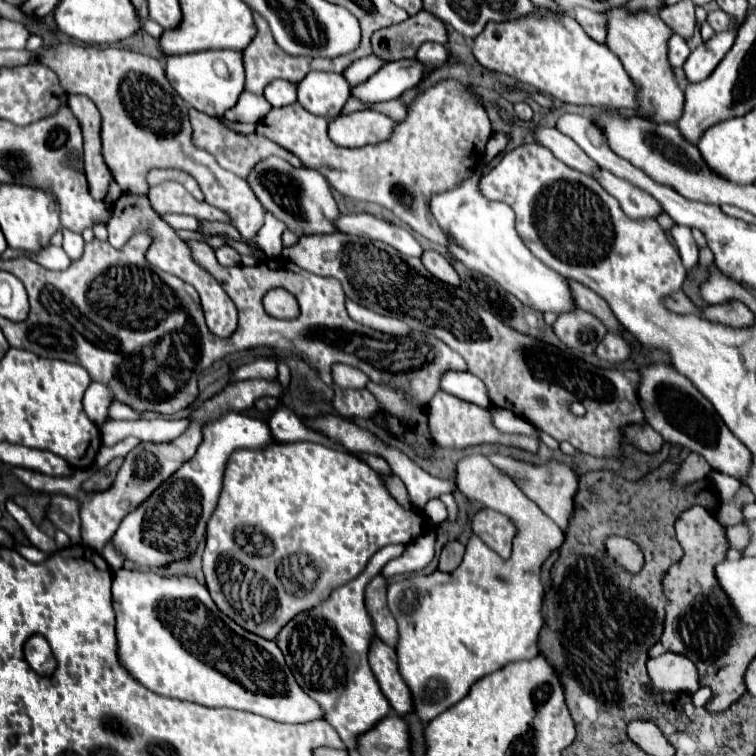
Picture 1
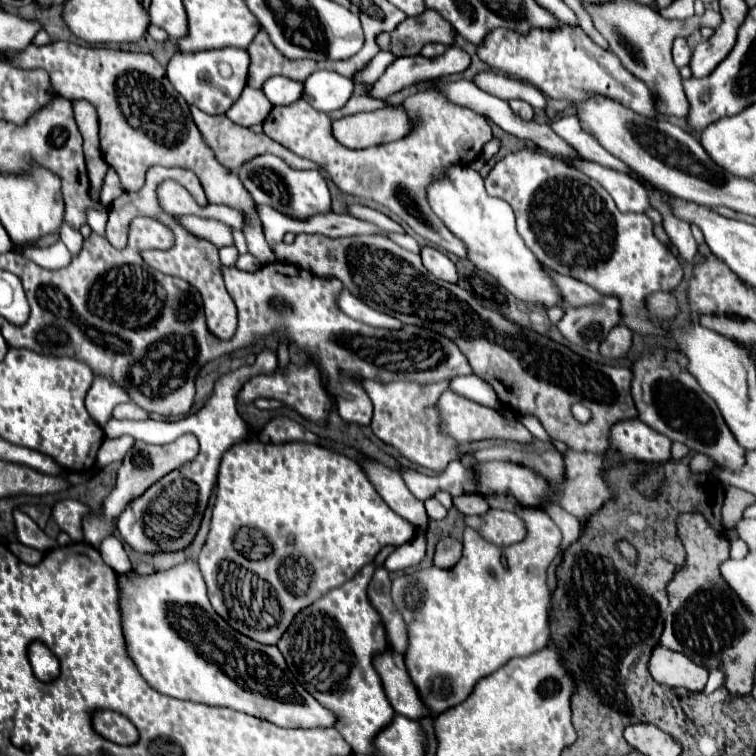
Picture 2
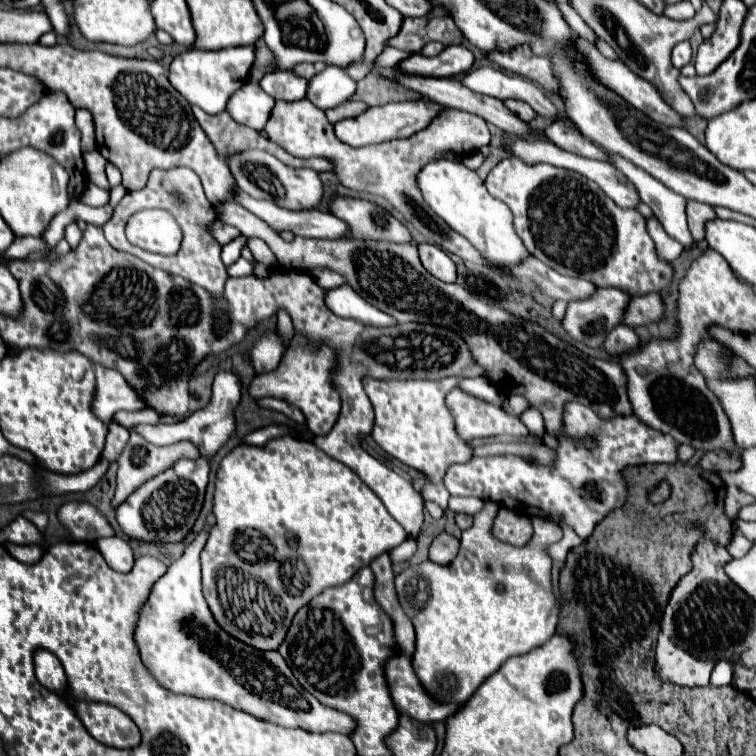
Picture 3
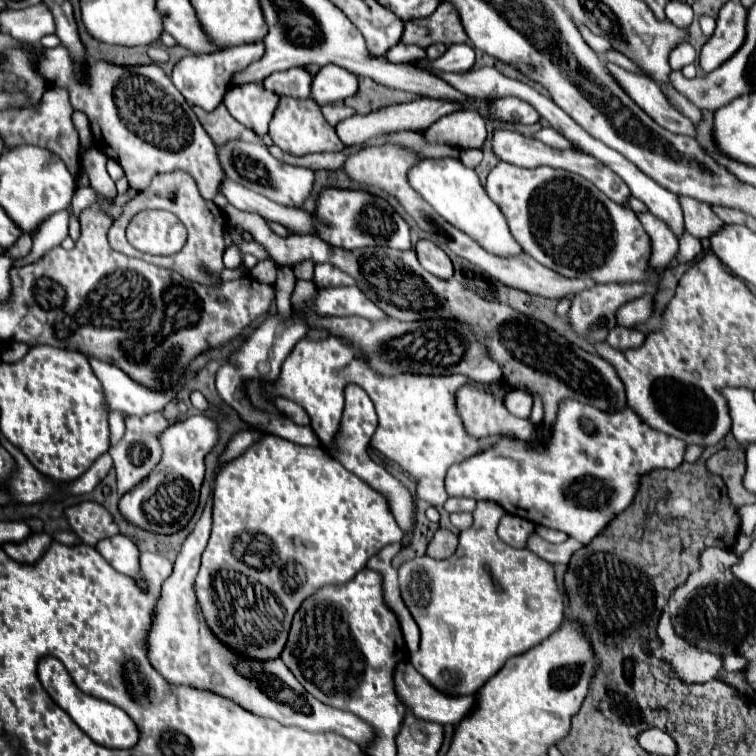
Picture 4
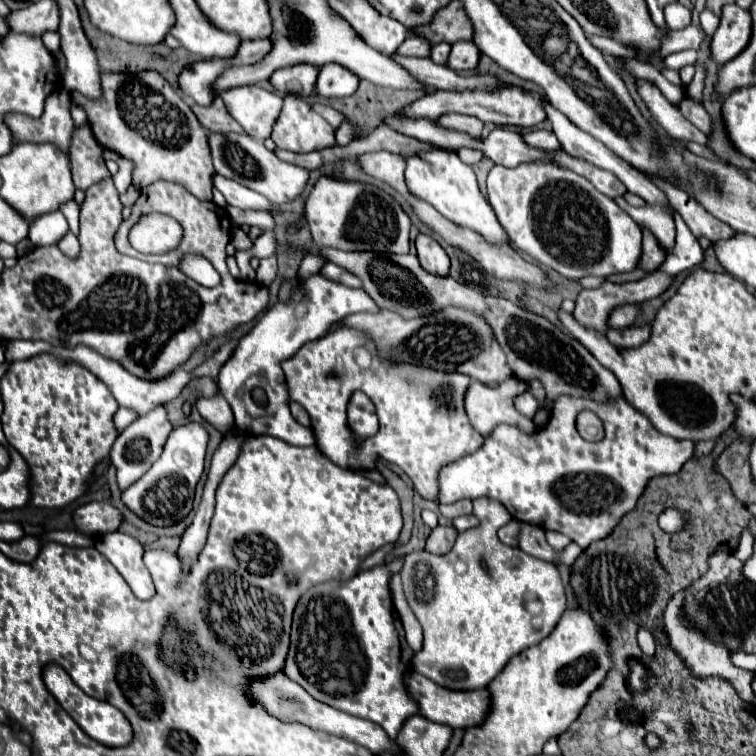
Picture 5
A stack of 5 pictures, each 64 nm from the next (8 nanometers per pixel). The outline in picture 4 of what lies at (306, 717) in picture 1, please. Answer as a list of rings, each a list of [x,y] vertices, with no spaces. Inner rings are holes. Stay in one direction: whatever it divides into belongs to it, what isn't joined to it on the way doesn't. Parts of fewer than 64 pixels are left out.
[[[212,494],[204,506],[200,520],[196,522],[194,530],[184,540],[182,550],[178,552],[172,576],[164,582],[162,598],[160,598],[160,604],[156,606],[156,616],[148,632],[148,644],[150,644],[148,656],[152,660],[152,666],[170,684],[184,684],[190,688],[208,688],[220,696],[228,696],[230,700],[236,700],[242,708],[248,708],[250,712],[256,712],[258,716],[274,718],[286,726],[298,726],[308,732],[334,732],[356,742],[362,748],[372,746],[376,738],[376,730],[368,722],[360,720],[358,716],[350,712],[336,710],[312,698],[298,684],[292,672],[284,668],[284,662],[280,658],[268,660],[268,662],[248,660],[232,652],[230,648],[226,648],[222,642],[214,640],[194,596],[194,578],[200,568],[200,556],[210,536],[210,524],[212,524]]]

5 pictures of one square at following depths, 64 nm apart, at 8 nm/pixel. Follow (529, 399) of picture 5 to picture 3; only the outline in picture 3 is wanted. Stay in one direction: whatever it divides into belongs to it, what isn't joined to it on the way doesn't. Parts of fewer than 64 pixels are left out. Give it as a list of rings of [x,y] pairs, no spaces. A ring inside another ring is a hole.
[[[508,396],[508,398],[504,400],[502,408],[504,408],[506,412],[510,412],[510,414],[520,416],[524,410],[528,410],[528,402],[526,402],[526,398],[522,398],[522,396]]]

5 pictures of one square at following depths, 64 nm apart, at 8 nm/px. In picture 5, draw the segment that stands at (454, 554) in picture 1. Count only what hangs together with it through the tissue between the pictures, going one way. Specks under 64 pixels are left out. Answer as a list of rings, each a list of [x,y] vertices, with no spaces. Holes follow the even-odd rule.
[[[436,526],[432,534],[426,538],[426,550],[432,554],[446,554],[452,550],[452,544],[458,536],[454,526]]]

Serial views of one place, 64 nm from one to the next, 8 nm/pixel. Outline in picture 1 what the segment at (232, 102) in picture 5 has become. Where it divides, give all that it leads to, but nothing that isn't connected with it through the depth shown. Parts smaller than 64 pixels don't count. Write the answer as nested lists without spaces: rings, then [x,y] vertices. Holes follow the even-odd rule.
[[[244,90],[234,108],[230,108],[224,118],[230,122],[260,122],[272,106],[264,98],[264,94],[252,94]]]

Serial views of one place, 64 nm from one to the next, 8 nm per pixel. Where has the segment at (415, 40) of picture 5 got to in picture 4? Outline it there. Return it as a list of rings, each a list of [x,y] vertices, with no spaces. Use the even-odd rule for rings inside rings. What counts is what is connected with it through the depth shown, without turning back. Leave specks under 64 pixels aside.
[[[398,44],[386,56],[388,60],[396,60],[396,62],[416,62],[416,60],[426,60],[426,50],[416,44]]]

